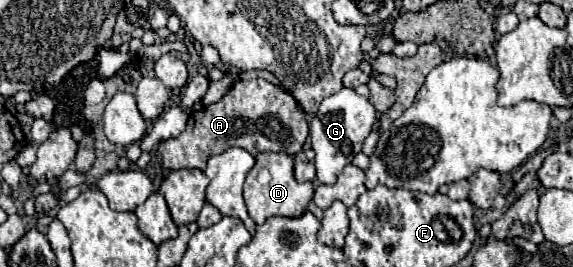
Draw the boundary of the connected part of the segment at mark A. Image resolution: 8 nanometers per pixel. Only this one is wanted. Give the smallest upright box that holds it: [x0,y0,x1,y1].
[158,79,308,169]

